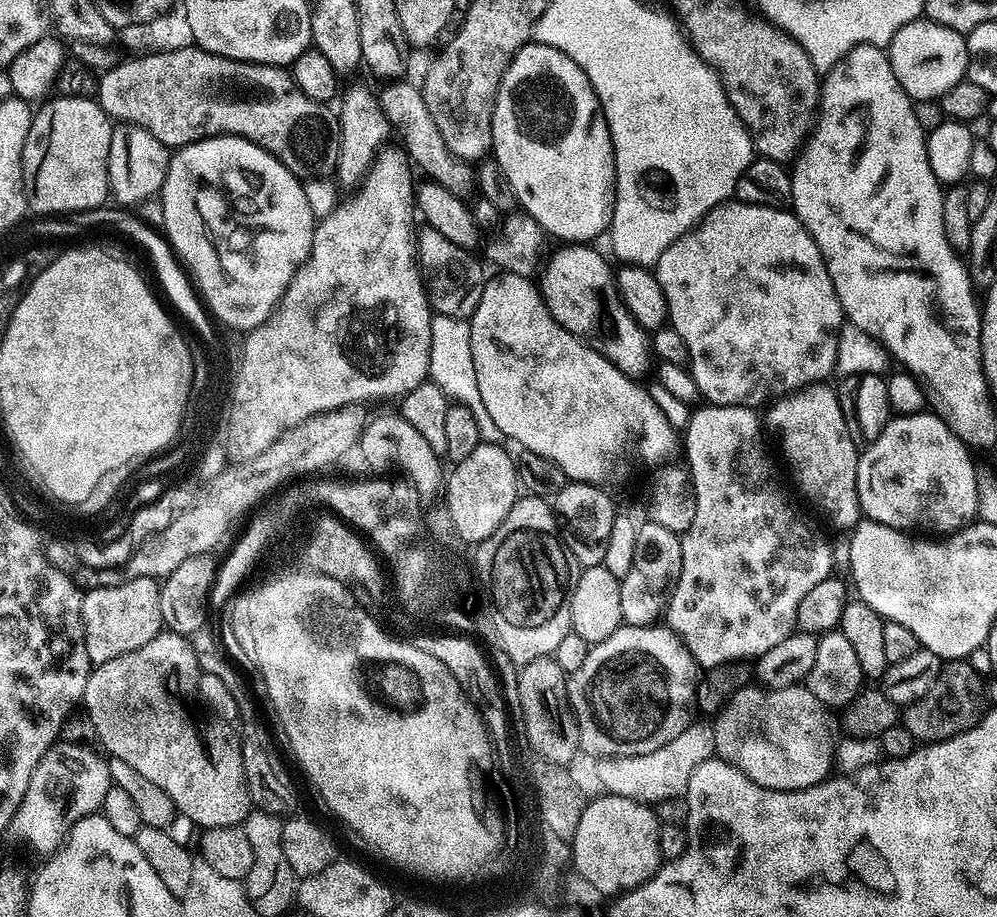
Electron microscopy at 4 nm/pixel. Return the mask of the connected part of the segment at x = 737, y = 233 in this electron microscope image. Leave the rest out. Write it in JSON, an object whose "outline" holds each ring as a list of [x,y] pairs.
{"outline":[[[735,198],[726,200],[717,208],[711,208],[696,227],[690,229],[686,234],[682,234],[670,245],[662,254],[662,258],[658,258],[658,262],[654,265],[654,275],[658,286],[662,286],[662,294],[666,294],[668,324],[674,330],[678,330],[682,342],[686,342],[690,373],[697,384],[699,395],[707,403],[759,409],[760,404],[767,405],[800,388],[827,381],[827,376],[836,372],[838,338],[841,328],[846,323],[844,311],[838,302],[834,282],[830,282],[826,262],[822,258],[814,238],[806,230],[806,226],[802,226],[802,222],[796,217],[795,212],[784,208],[771,208],[765,204],[747,204]]]}

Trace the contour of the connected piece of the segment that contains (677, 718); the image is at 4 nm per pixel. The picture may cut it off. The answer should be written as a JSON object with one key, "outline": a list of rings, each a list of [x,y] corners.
{"outline":[[[624,624],[618,630],[614,630],[614,634],[610,634],[610,638],[591,645],[586,654],[586,662],[582,662],[582,670],[574,670],[568,676],[568,700],[572,703],[573,712],[577,714],[593,712],[596,715],[596,720],[587,721],[585,719],[581,723],[580,752],[583,755],[592,756],[591,758],[637,756],[638,754],[650,754],[650,750],[658,750],[662,746],[666,746],[666,742],[674,742],[674,738],[678,738],[678,734],[682,734],[682,730],[686,730],[686,726],[690,726],[694,722],[692,710],[694,712],[694,705],[697,703],[698,697],[698,685],[701,683],[701,680],[702,669],[696,663],[691,650],[684,644],[684,639],[679,632],[673,632],[667,626],[634,626],[633,624]]]}

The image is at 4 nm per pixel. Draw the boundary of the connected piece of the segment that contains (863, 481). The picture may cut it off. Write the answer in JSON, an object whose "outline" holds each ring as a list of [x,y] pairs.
{"outline":[[[935,411],[889,419],[875,442],[859,453],[857,492],[861,513],[879,524],[901,530],[921,528],[924,534],[951,534],[973,523],[978,516],[978,464],[972,461],[971,454],[969,445],[963,444]]]}

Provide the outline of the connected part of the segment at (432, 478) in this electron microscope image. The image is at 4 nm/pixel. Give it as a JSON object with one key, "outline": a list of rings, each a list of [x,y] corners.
{"outline":[[[399,414],[392,416],[373,415],[364,433],[360,435],[359,451],[364,451],[364,460],[376,471],[376,474],[384,474],[393,464],[404,471],[403,479],[408,484],[423,489],[424,498],[435,497],[439,490],[446,484],[446,468],[440,465],[441,457],[434,450],[430,450],[429,444],[418,435],[418,430],[406,422]]]}

